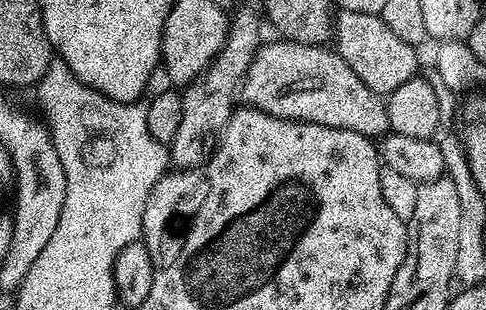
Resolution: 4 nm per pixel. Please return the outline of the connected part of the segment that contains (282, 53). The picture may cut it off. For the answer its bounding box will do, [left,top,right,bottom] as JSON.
[241,40,391,139]

